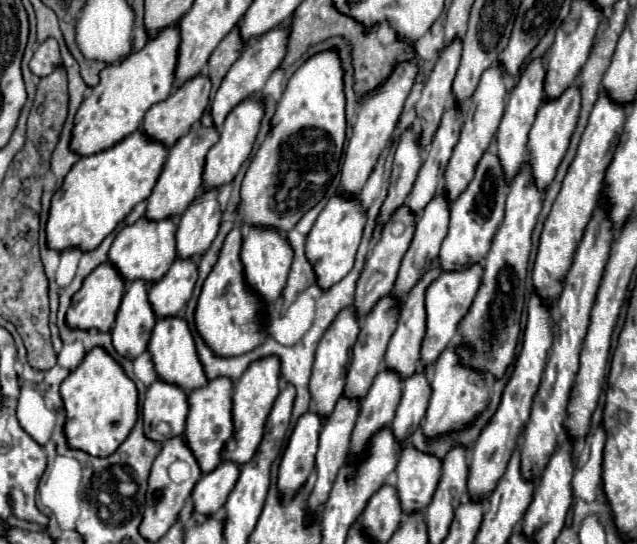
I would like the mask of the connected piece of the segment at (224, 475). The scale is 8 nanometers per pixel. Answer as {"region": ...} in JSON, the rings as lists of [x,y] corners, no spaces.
{"region":[[[224,460],[212,472],[204,474],[192,490],[194,510],[204,516],[214,516],[226,504],[226,498],[232,492],[238,474],[240,468],[232,460]]]}

